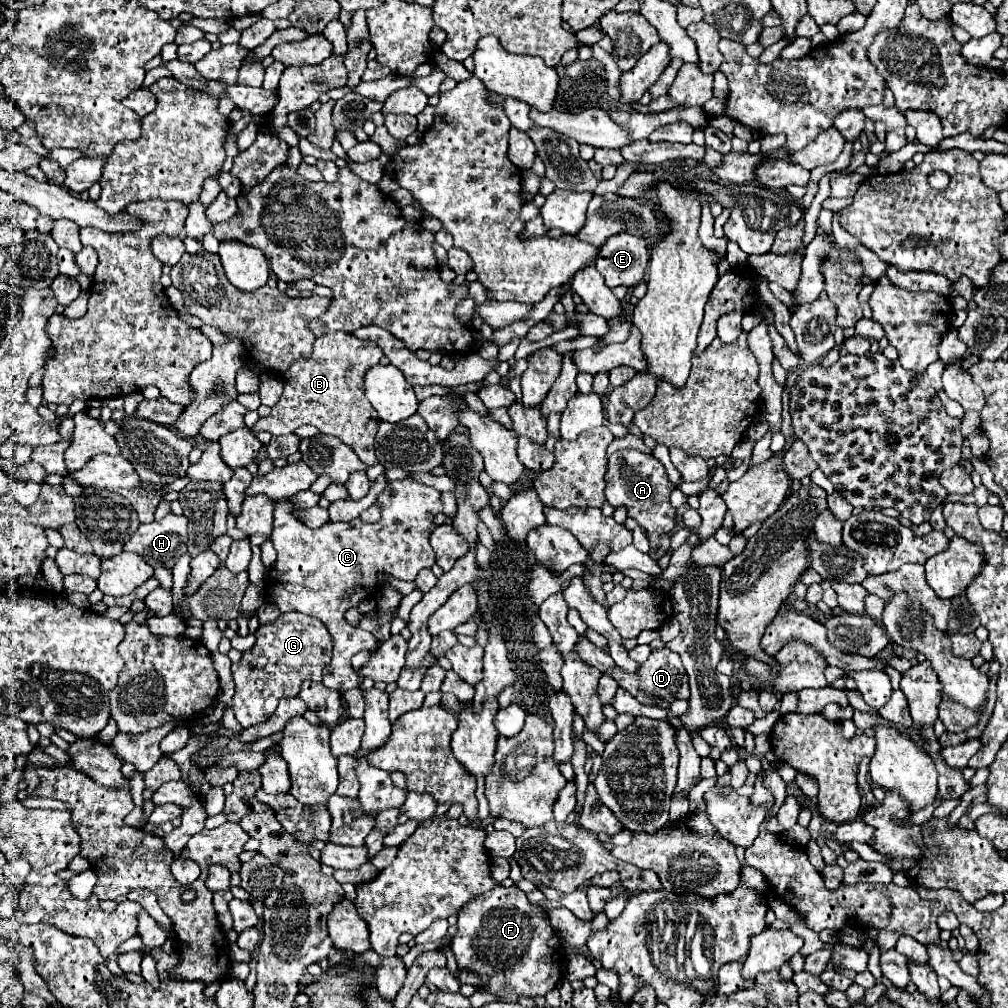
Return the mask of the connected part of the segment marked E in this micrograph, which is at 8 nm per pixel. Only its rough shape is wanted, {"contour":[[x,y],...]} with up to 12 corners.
{"contour":[[625,233],[599,249],[597,271],[609,287],[635,287],[647,241]]}

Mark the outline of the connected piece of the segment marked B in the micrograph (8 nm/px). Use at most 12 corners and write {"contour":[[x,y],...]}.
{"contour":[[351,333],[317,337],[255,435],[301,425],[375,465],[379,417],[363,373],[379,345]]}

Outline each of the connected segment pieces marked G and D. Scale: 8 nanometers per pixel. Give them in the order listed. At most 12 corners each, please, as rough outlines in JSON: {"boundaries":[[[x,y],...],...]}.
{"boundaries":[[[303,613],[259,625],[231,665],[241,727],[267,721],[305,679],[333,637]],[[669,647],[629,673],[607,671],[639,703],[689,699],[683,663]]]}

